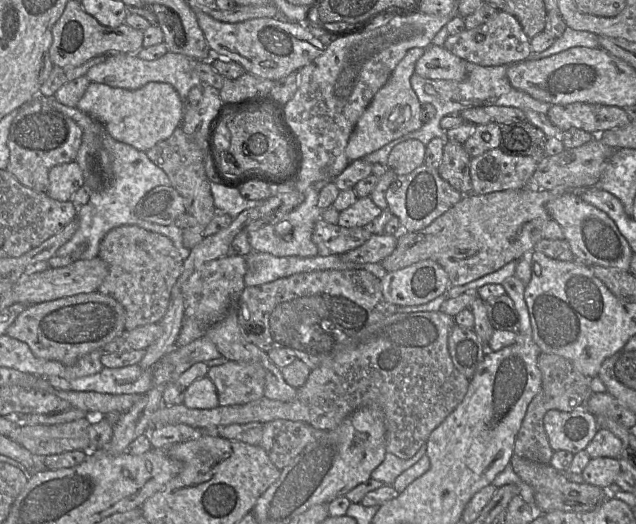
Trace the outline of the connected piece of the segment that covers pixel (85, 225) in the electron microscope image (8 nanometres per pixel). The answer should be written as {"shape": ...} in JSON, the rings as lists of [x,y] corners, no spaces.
{"shape":[[[55,96],[48,97],[48,102],[53,108],[73,119],[84,132],[99,134],[102,145],[109,154],[113,170],[112,185],[102,191],[92,191],[88,203],[79,207],[78,229],[70,240],[56,251],[56,255],[65,256],[71,254],[79,245],[86,243],[87,249],[81,254],[80,259],[96,258],[98,257],[100,243],[110,230],[122,225],[138,225],[147,231],[168,237],[173,242],[182,259],[186,260],[190,254],[190,249],[183,244],[183,230],[181,228],[177,227],[174,223],[170,225],[151,223],[138,218],[135,214],[136,205],[149,191],[158,186],[171,185],[167,174],[154,164],[145,152],[116,141],[101,123],[83,113],[77,107],[63,105]]]}

